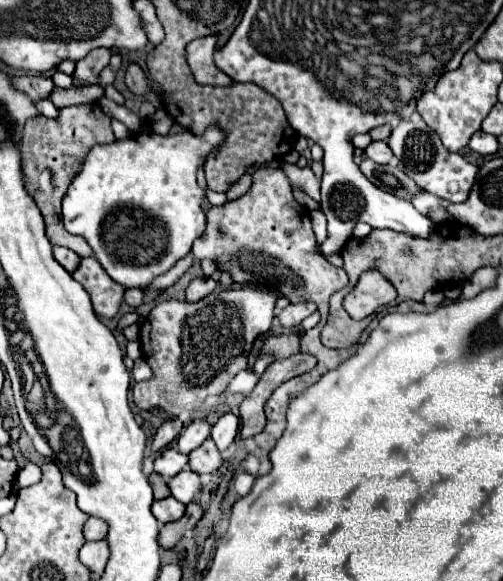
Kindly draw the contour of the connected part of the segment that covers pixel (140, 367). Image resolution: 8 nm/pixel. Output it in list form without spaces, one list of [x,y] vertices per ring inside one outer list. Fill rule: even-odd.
[[[138,358],[138,360],[134,362],[132,378],[134,378],[136,382],[140,382],[140,380],[146,380],[146,378],[150,378],[150,376],[152,376],[152,370],[150,370],[150,366],[146,364],[146,360],[144,360],[144,358]]]

